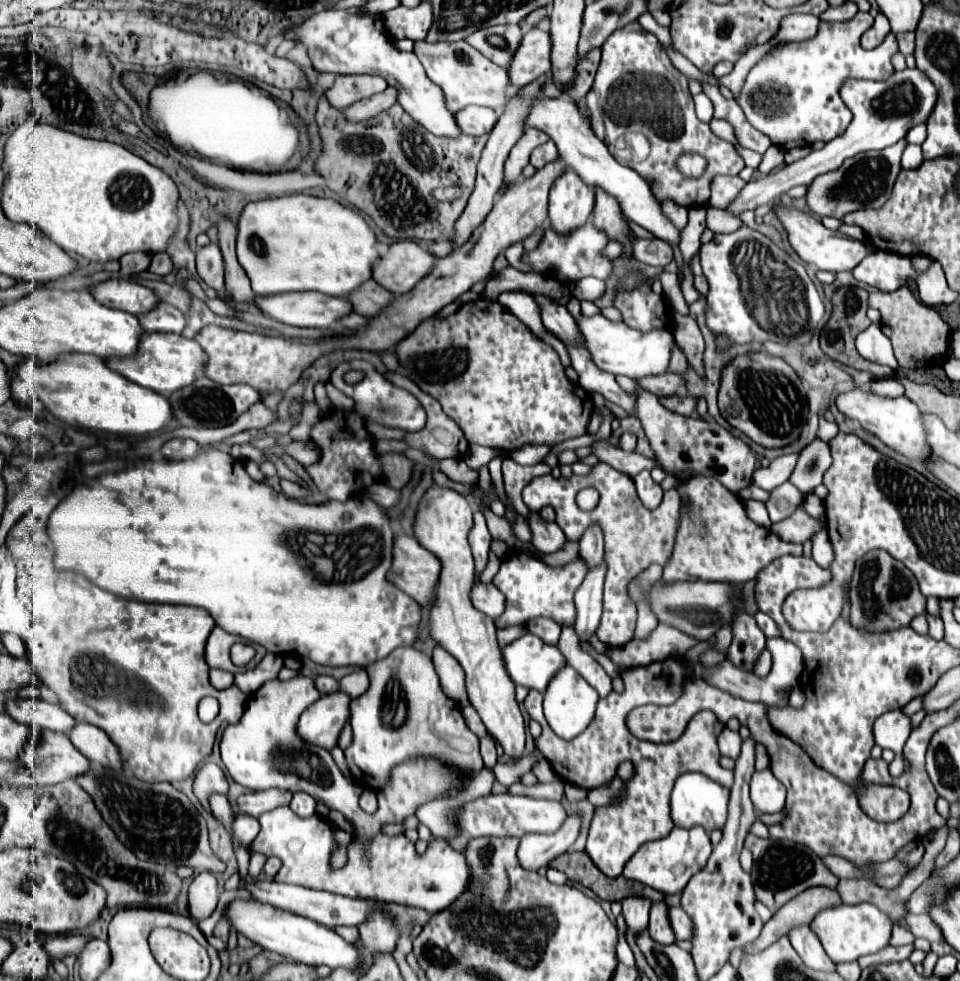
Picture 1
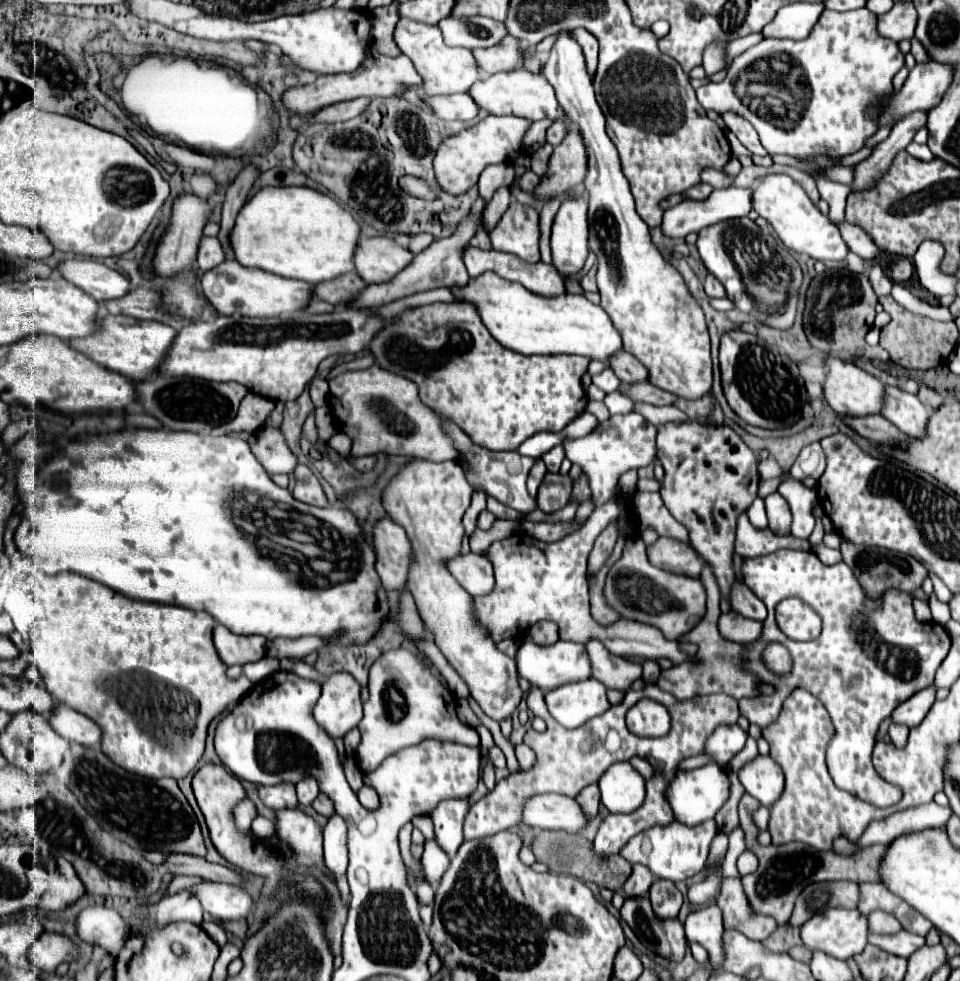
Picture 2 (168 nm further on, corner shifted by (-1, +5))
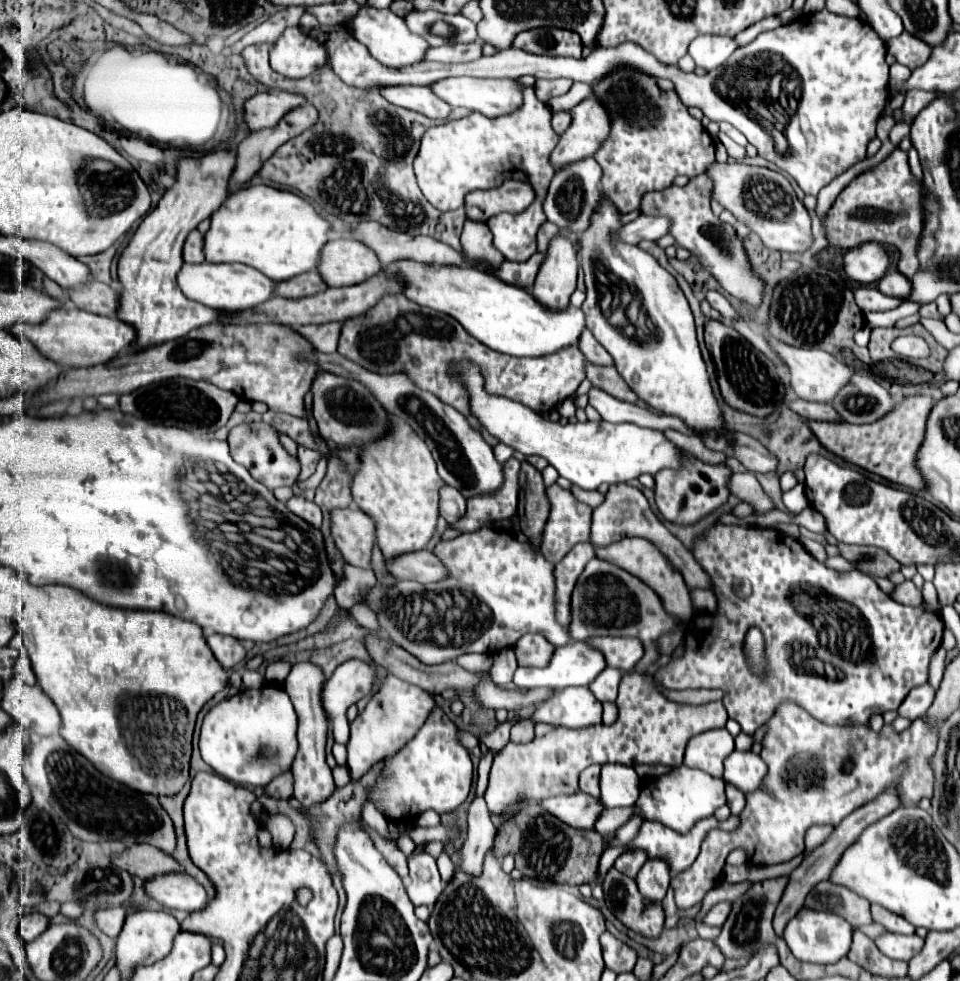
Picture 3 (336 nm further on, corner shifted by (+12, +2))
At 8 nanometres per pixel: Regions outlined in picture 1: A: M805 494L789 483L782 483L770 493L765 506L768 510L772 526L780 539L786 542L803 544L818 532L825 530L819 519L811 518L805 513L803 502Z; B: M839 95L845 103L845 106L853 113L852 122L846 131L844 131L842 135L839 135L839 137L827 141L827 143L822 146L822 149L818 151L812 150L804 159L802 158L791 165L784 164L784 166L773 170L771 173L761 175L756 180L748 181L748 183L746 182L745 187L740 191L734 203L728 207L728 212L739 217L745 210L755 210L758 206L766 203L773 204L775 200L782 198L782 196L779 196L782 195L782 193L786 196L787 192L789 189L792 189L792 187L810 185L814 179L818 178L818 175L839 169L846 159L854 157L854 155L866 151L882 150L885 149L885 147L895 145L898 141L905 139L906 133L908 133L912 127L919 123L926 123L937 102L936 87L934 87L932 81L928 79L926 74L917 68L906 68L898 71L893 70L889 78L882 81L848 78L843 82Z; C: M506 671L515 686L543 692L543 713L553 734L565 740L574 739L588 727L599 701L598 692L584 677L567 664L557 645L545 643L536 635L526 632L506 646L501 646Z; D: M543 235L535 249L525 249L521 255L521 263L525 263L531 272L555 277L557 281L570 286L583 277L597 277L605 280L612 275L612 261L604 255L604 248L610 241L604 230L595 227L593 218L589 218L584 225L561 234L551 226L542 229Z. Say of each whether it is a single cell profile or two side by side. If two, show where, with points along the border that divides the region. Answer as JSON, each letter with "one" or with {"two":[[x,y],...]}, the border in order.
{"A":{"two":[[802,506],[800,505],[789,516],[773,524]]},"B":"one","C":{"two":[[567,664],[562,666],[552,676],[546,685],[545,692]]},"D":"one"}

